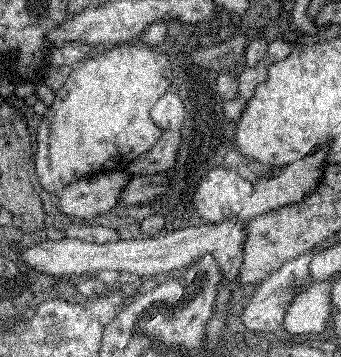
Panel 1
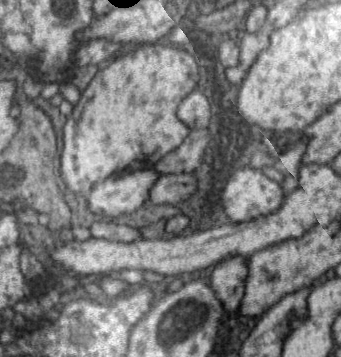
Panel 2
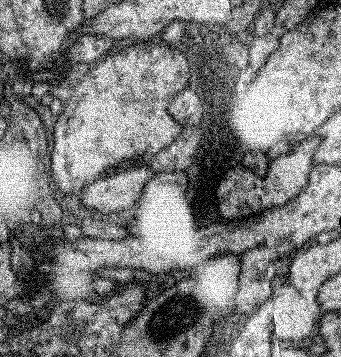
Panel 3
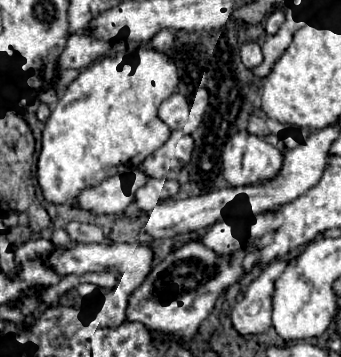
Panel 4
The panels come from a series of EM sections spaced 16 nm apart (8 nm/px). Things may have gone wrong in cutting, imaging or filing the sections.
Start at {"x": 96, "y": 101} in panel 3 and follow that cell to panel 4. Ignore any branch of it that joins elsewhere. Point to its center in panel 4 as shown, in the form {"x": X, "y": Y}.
{"x": 108, "y": 116}

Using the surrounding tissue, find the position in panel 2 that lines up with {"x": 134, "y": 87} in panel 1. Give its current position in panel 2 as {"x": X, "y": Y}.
{"x": 160, "y": 86}

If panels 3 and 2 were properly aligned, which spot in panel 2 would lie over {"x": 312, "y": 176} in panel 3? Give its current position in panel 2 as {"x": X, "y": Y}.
{"x": 303, "y": 174}

